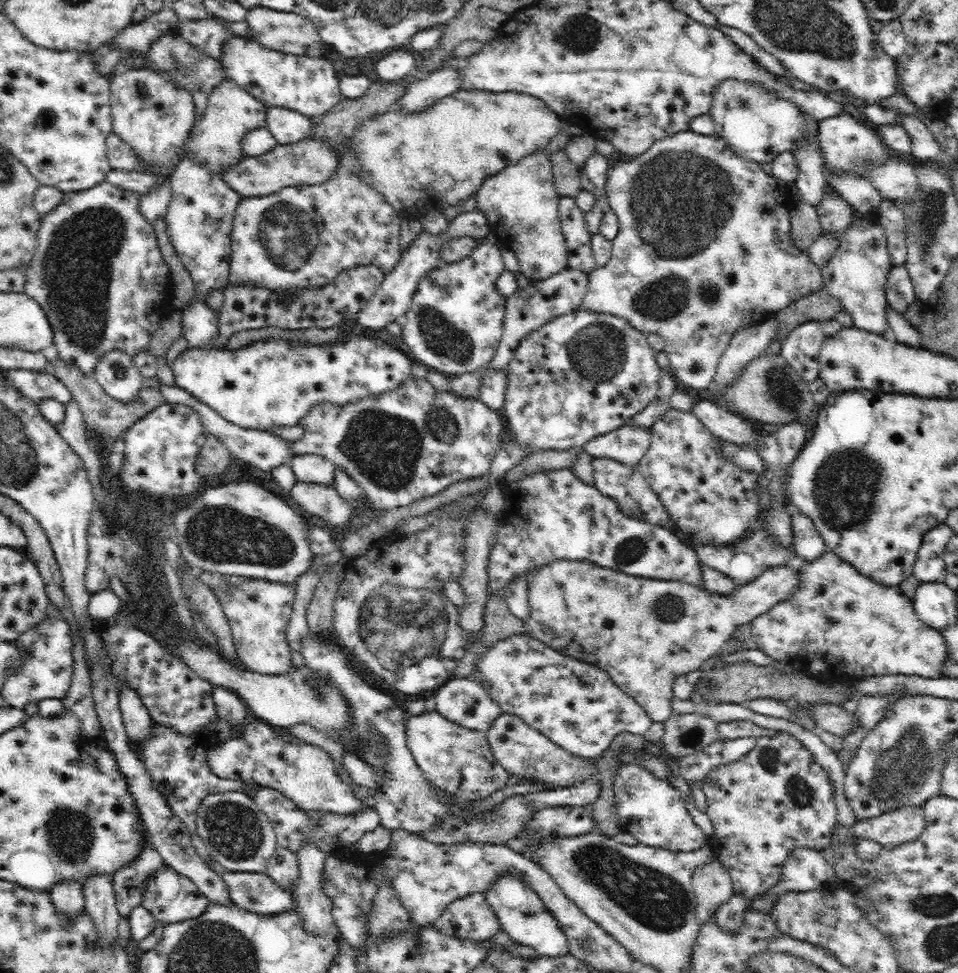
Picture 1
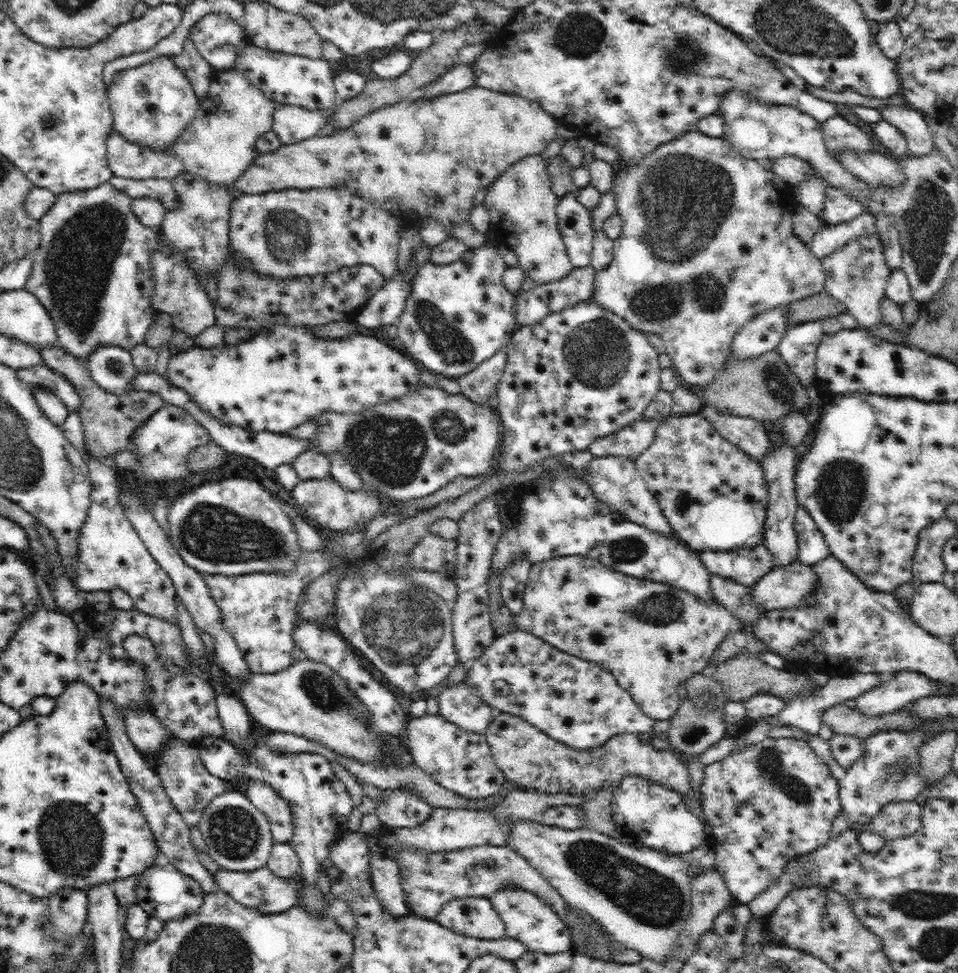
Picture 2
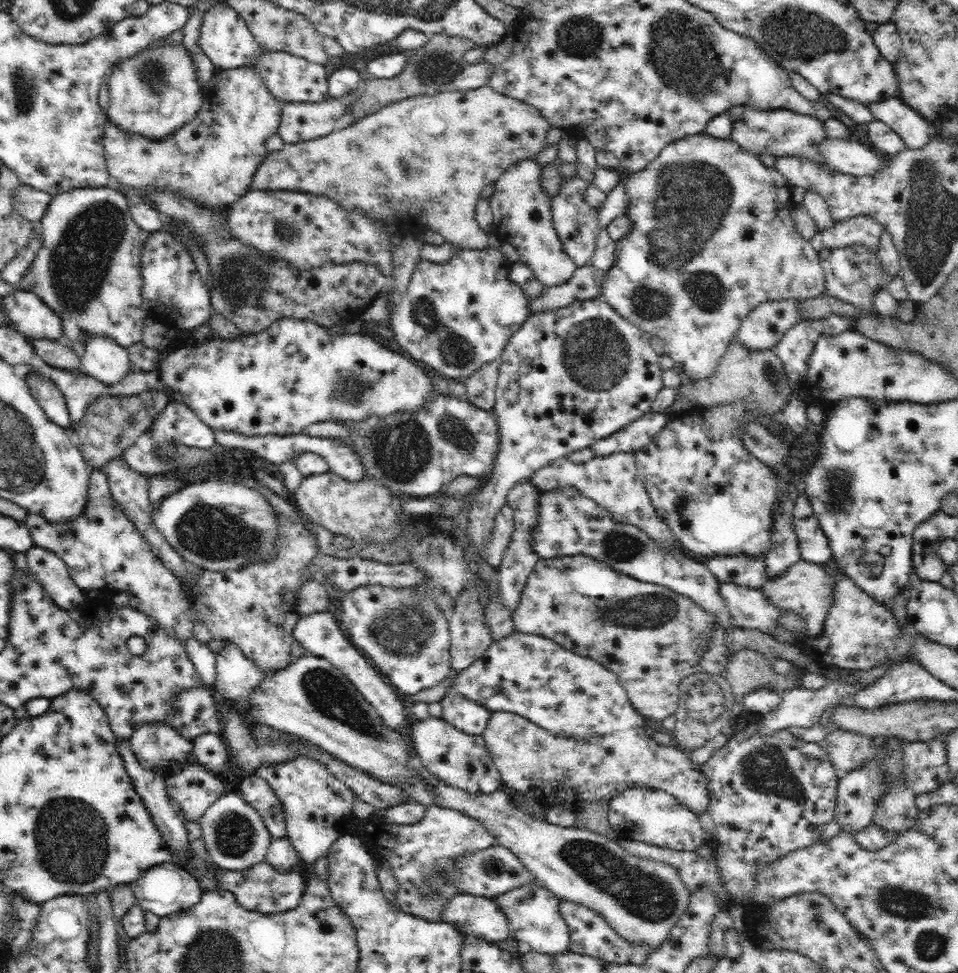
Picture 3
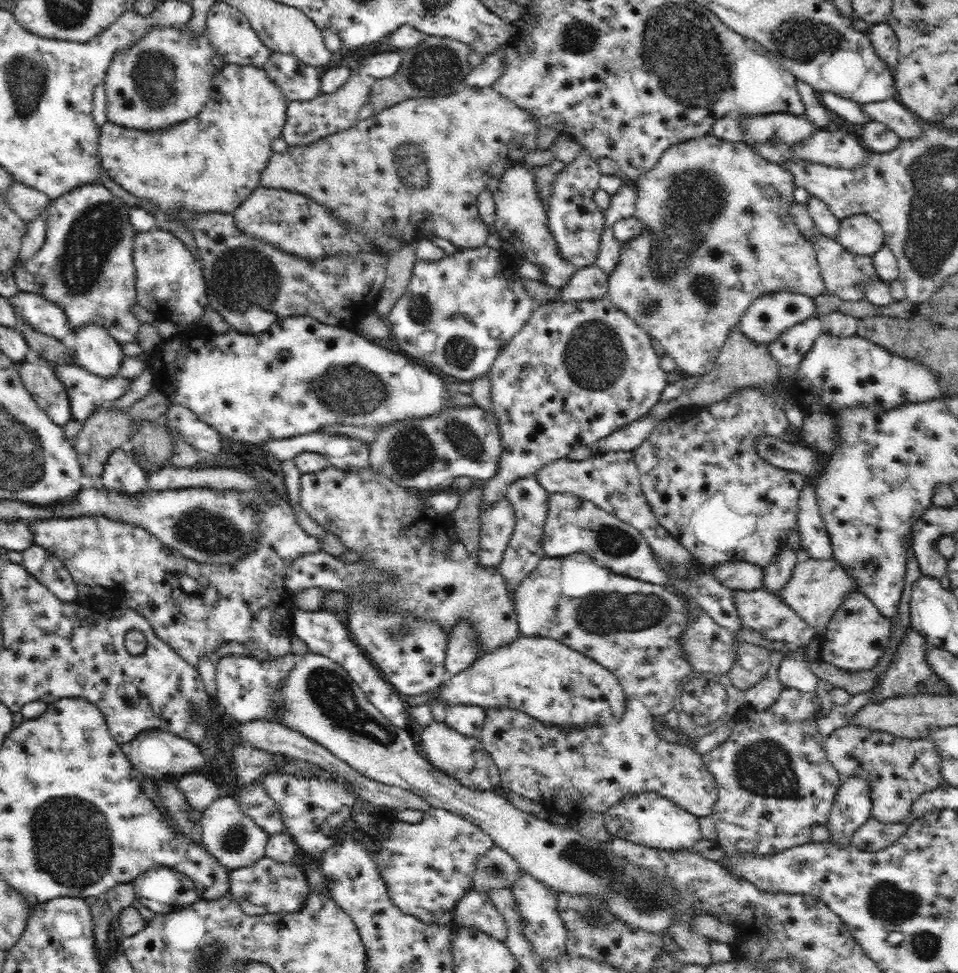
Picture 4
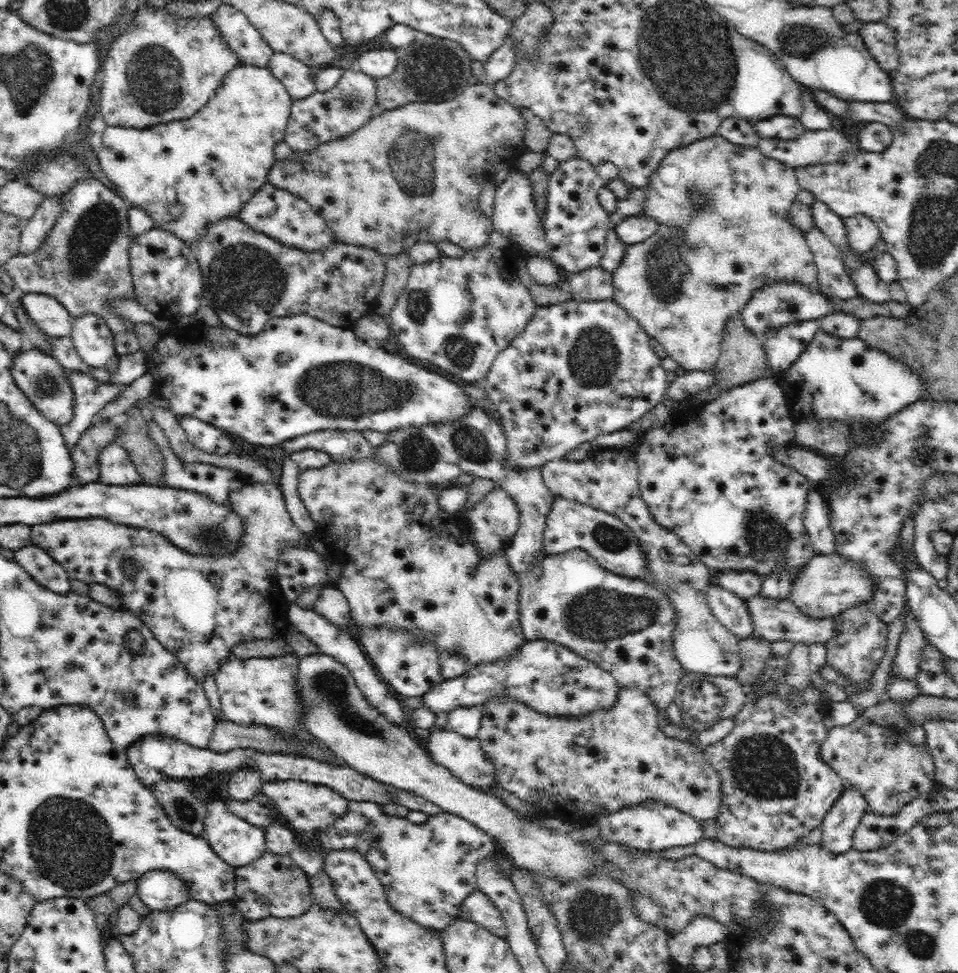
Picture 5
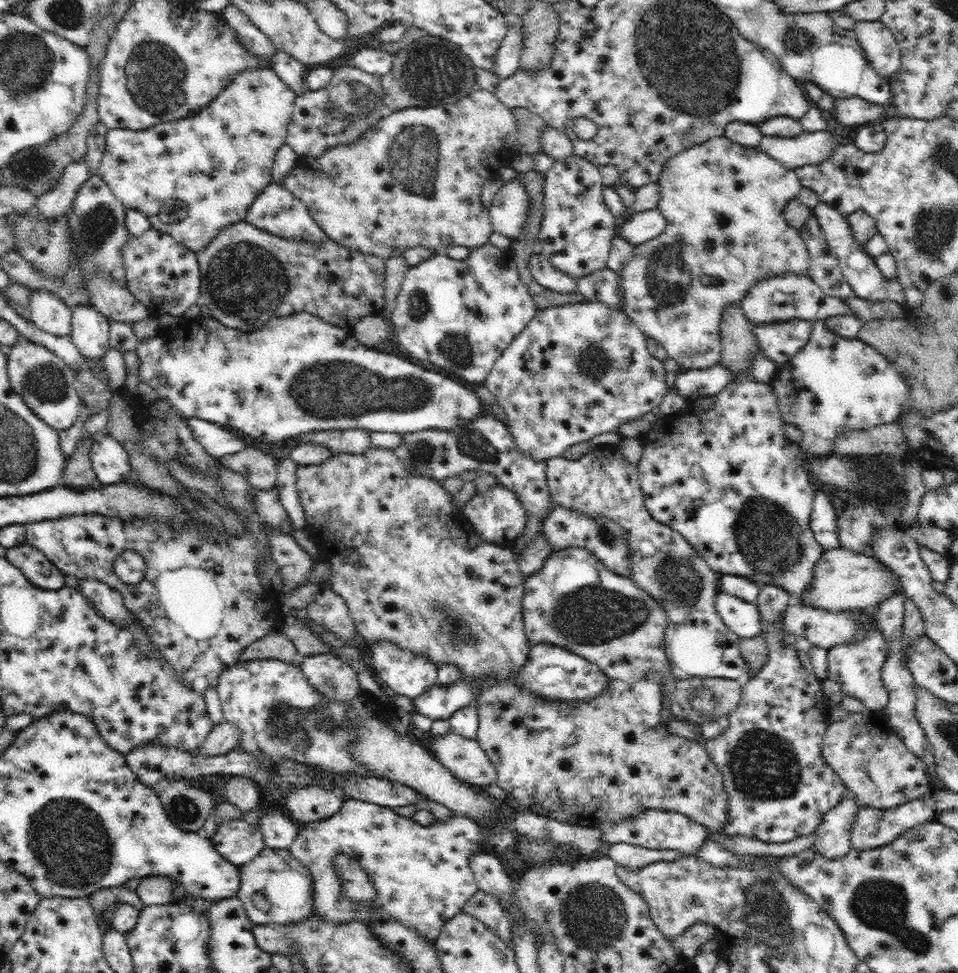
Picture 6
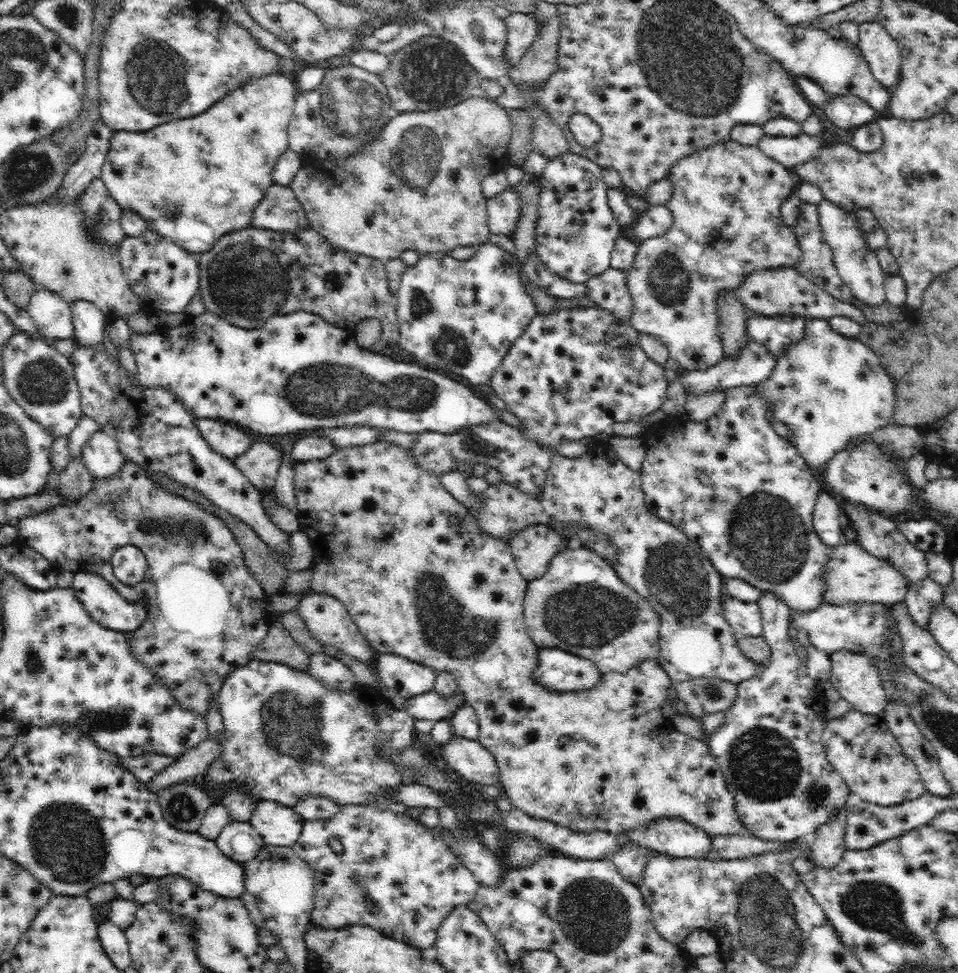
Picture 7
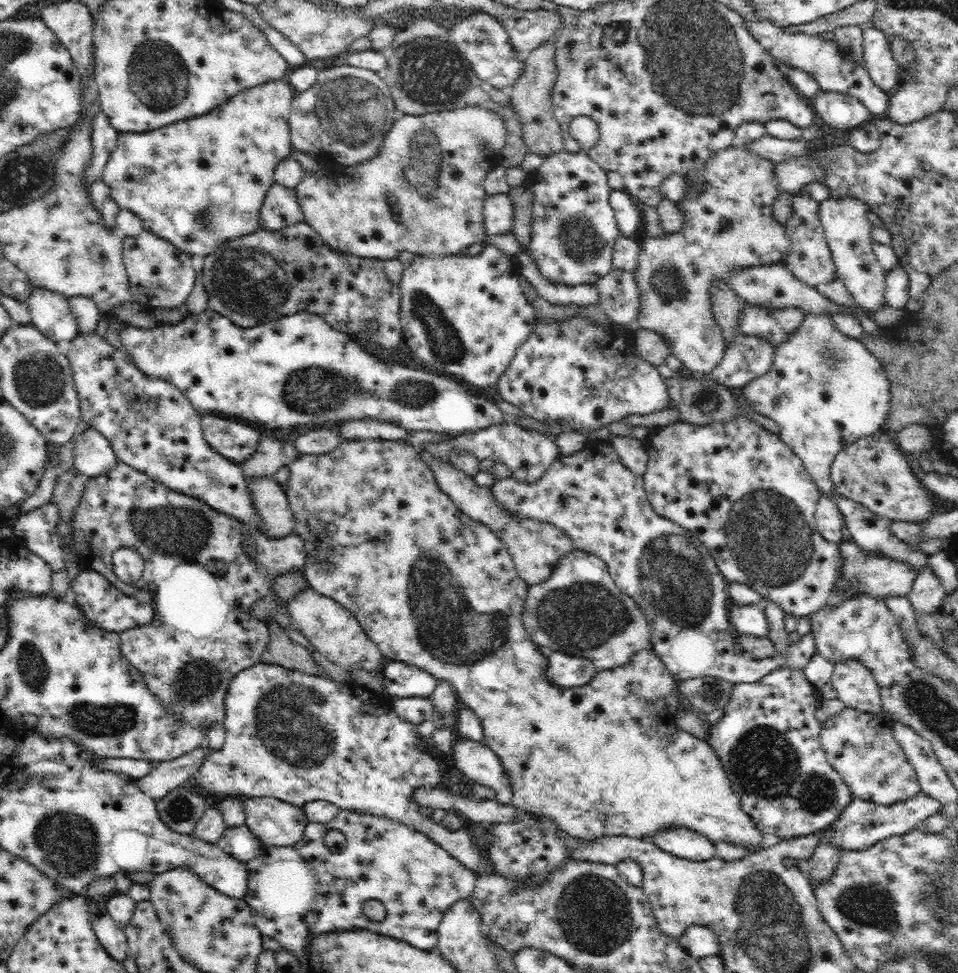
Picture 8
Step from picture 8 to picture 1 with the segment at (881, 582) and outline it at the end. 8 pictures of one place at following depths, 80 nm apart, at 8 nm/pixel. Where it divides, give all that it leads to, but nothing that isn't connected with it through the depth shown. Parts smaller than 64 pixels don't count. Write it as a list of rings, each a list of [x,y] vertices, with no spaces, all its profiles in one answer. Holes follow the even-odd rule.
[[[560,559],[559,561],[551,562],[547,565],[542,565],[538,569],[532,569],[527,575],[527,593],[528,602],[530,605],[529,617],[525,620],[527,633],[530,636],[540,640],[546,645],[550,645],[554,650],[560,653],[571,656],[579,661],[588,662],[596,667],[600,667],[606,671],[610,678],[624,693],[630,695],[647,713],[653,722],[664,722],[672,714],[672,684],[678,676],[688,674],[693,670],[698,670],[708,658],[719,654],[724,648],[733,632],[740,625],[752,622],[760,614],[768,612],[778,602],[788,600],[792,594],[799,588],[800,581],[798,581],[798,572],[796,568],[786,566],[775,566],[768,570],[764,570],[756,580],[744,584],[744,586],[737,585],[732,594],[724,596],[723,594],[714,594],[708,592],[704,586],[692,586],[687,582],[680,582],[679,580],[664,580],[658,578],[644,578],[640,576],[632,576],[613,568],[600,567],[590,561],[569,561],[568,559]]]

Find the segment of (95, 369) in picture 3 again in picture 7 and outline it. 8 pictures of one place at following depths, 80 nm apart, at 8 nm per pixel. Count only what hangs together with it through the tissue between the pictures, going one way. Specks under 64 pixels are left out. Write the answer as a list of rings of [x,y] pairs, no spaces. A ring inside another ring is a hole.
[[[86,300],[74,301],[71,316],[74,325],[74,340],[79,346],[98,346],[104,339],[106,316]]]

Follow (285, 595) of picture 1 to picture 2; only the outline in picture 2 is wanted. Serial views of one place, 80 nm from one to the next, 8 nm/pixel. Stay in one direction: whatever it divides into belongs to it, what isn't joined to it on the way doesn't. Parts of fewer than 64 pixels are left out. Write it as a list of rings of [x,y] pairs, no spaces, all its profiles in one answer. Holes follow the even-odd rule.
[[[328,550],[302,551],[289,573],[250,573],[241,575],[203,574],[210,596],[218,605],[222,622],[237,641],[250,672],[272,674],[294,663],[292,658],[296,602],[312,581],[334,566],[336,554]]]

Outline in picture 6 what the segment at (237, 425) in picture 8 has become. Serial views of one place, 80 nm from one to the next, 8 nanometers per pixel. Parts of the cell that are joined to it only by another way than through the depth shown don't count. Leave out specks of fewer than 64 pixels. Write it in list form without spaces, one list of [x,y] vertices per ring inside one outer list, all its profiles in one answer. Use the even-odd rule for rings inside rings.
[[[190,418],[187,420],[187,424],[192,429],[194,439],[204,447],[206,453],[218,459],[228,454],[240,452],[247,447],[244,439],[238,438],[232,432],[214,422]]]

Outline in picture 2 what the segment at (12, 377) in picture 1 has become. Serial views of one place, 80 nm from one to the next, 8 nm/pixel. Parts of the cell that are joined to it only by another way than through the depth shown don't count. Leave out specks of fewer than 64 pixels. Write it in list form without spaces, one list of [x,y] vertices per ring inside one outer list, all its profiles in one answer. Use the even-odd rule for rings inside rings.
[[[44,362],[31,366],[27,369],[16,369],[16,377],[26,388],[32,392],[36,388],[44,389],[45,392],[52,391],[67,406],[70,412],[78,412],[80,409],[80,395],[74,389],[74,385],[64,378],[64,375],[56,373]]]

